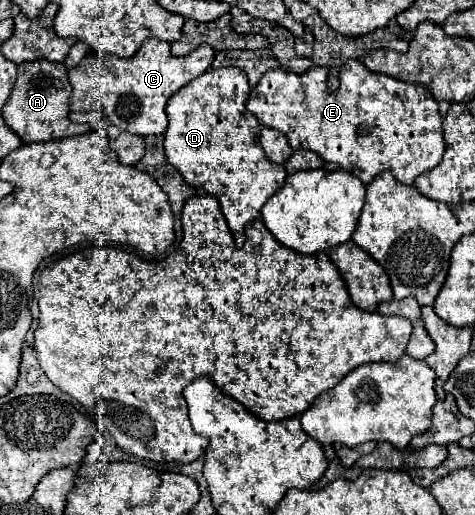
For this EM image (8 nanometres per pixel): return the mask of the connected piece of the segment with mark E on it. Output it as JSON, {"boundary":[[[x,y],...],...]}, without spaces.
{"boundary":[[[347,60],[341,66],[341,84],[337,90],[327,88],[327,68],[313,66],[303,74],[289,72],[285,68],[269,70],[263,74],[261,82],[253,88],[251,98],[247,102],[247,110],[267,128],[279,130],[289,138],[293,150],[311,150],[319,154],[325,162],[339,164],[353,176],[357,176],[363,184],[369,184],[377,174],[389,170],[399,182],[405,186],[413,184],[413,180],[435,168],[445,150],[443,128],[439,102],[425,90],[425,86],[415,86],[409,82],[401,82],[387,74],[369,72],[361,60]]]}

